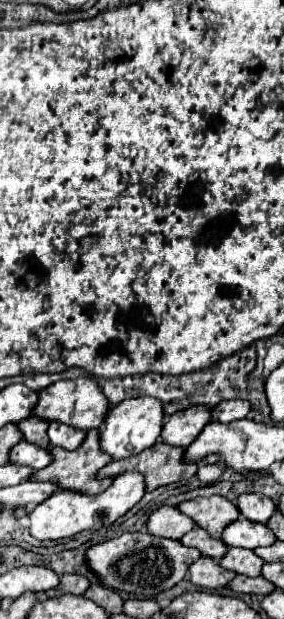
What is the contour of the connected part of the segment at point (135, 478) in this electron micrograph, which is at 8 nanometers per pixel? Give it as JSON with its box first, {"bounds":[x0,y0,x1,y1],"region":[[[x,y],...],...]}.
{"bounds":[31,471,145,539],"region":[[[127,471],[119,475],[109,489],[105,489],[99,495],[85,495],[69,489],[55,491],[47,501],[39,503],[31,511],[31,535],[37,539],[63,539],[71,537],[75,533],[81,533],[85,529],[101,529],[107,525],[113,525],[119,517],[123,517],[131,507],[135,507],[141,497],[145,495],[143,475],[135,471]]]}

